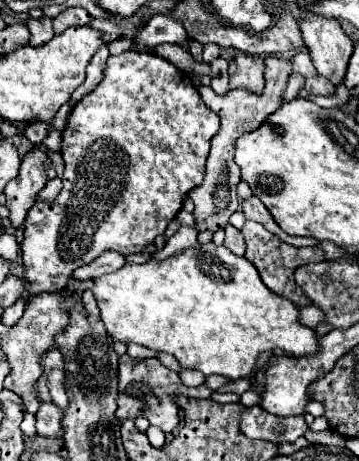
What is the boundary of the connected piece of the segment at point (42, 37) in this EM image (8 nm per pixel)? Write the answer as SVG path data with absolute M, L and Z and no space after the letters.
M29 18L27 20L27 28L31 32L31 46L43 46L47 44L55 34L53 34L53 26L51 26L51 18Z

